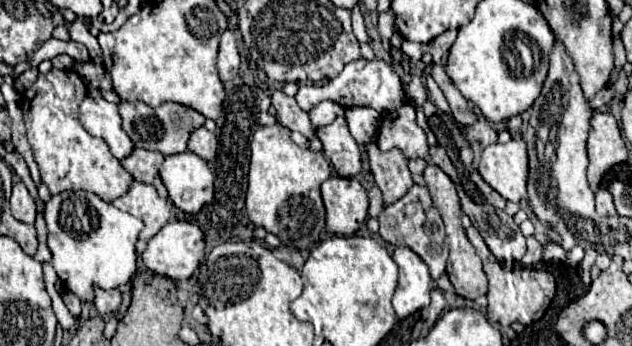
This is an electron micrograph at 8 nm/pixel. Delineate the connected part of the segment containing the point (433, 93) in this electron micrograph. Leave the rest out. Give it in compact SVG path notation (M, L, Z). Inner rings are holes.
M426 76L426 88L428 88L428 98L430 98L440 110L444 110L446 114L450 114L450 106L448 106L448 102L446 102L446 98L444 98L444 92L438 88L438 84L432 80L432 76Z

